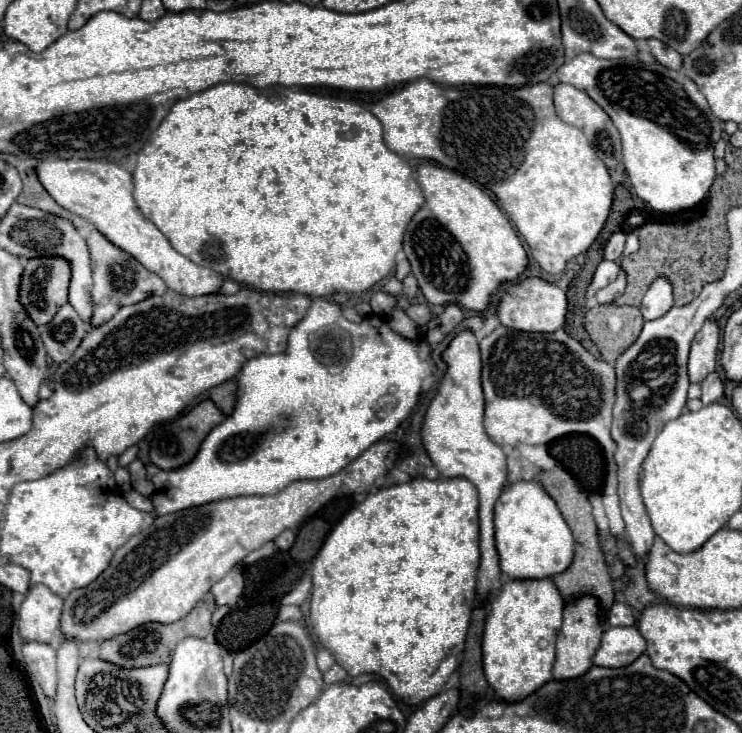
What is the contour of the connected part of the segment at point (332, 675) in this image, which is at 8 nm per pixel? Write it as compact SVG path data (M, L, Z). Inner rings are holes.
M332 665L326 673L324 673L324 683L326 685L336 685L336 683L342 683L346 681L346 671L340 667L340 665Z

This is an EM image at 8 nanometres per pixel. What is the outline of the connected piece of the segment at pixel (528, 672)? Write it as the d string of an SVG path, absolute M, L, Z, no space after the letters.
M550 577L508 579L490 601L482 636L482 664L488 683L500 699L516 701L516 697L526 697L552 679L562 611L564 599Z

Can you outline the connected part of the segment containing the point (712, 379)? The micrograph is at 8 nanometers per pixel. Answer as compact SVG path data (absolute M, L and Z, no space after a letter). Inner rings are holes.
M716 371L710 373L710 375L702 381L702 403L704 403L704 405L714 403L716 399L722 397L722 391L724 391L724 387L722 387L720 375L718 375Z

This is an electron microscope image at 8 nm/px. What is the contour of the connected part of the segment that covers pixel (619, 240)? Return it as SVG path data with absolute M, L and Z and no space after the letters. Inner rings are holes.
M624 231L612 233L612 237L608 239L608 243L604 247L604 259L610 259L610 261L620 259L622 251L624 251L624 241L626 241L626 233Z

